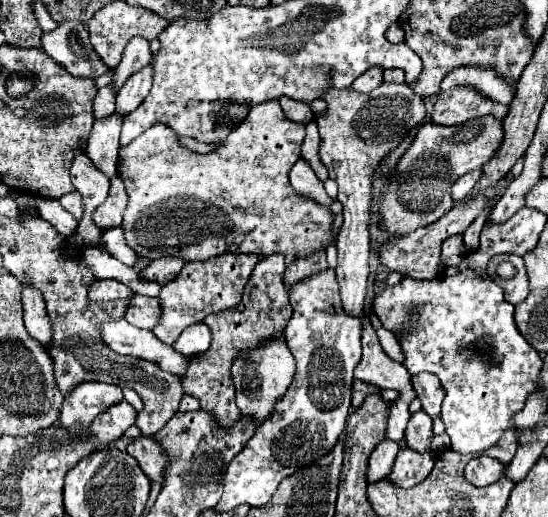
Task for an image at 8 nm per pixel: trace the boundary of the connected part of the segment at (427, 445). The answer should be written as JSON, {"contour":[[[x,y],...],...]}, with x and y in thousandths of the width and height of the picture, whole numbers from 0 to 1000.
{"contour":[[[772,791],[750,803],[739,845],[743,845],[743,865],[754,872],[783,872],[786,868],[786,853],[790,853],[786,807]]]}

